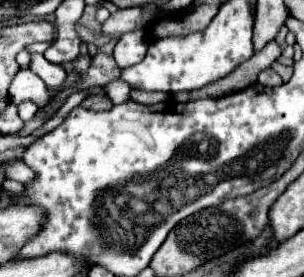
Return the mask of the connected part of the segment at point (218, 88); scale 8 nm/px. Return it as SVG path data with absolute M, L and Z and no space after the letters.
M272 41L272 45L264 47L260 53L256 53L254 57L250 57L246 63L242 63L238 69L234 69L228 77L218 79L212 85L206 85L198 91L188 91L188 93L176 93L174 99L176 101L194 101L194 99L204 99L204 97L218 97L222 93L230 93L230 91L240 91L248 85L256 83L256 75L264 69L270 67L270 63L280 55L280 47L276 45L276 41Z

